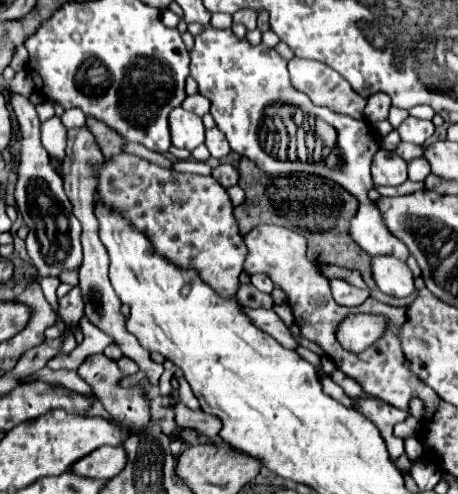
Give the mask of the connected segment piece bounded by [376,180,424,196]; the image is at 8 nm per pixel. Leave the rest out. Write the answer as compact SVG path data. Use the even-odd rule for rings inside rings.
M406 180L402 186L398 186L398 188L376 188L382 196L404 196L404 194L412 194L412 192L416 192L416 190L424 190L424 182L410 182L410 180Z

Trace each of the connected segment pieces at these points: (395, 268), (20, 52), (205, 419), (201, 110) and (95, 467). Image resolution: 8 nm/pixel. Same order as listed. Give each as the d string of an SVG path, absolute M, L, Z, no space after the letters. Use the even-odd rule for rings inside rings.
M372 258L372 274L376 286L396 298L406 298L414 292L414 276L406 262L400 262L398 258Z
M16 46L10 66L12 66L14 70L22 70L24 64L26 64L26 60L28 60L28 52L26 52L26 48L24 48L24 46Z
M176 404L172 410L176 414L176 424L180 428L194 428L198 432L204 432L208 438L218 438L220 420L212 418L212 414L204 414L202 410L190 410L184 404Z
M196 94L196 96L188 96L188 98L184 100L182 108L188 110L188 112L194 112L196 116L202 118L204 114L210 112L210 102L208 102L208 98L204 98L202 94Z
M102 446L100 450L94 450L92 454L84 456L80 462L72 466L76 474L90 476L90 478L114 478L124 470L126 466L126 454L120 446Z

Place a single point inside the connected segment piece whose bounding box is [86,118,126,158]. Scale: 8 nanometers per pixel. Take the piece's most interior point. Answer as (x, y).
(111, 143)

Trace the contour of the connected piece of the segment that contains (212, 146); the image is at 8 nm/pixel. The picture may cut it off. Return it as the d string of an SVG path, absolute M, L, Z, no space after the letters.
M212 128L212 130L206 130L206 146L210 150L210 154L218 160L226 158L228 152L230 152L230 146L228 146L228 140L226 136L218 130L218 128Z

